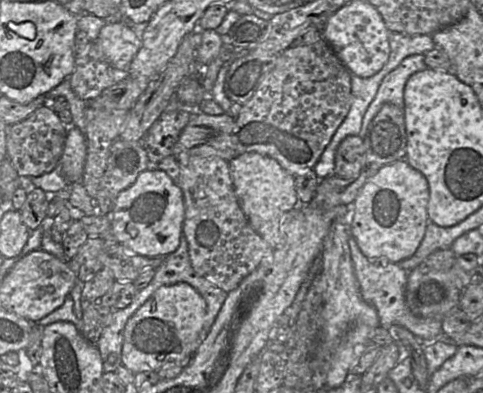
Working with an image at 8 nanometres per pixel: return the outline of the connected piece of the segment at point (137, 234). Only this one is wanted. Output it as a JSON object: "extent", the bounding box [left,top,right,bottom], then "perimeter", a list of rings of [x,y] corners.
{"extent":[111,169,185,258],"perimeter":[[[148,169],[118,195],[112,211],[111,231],[119,244],[129,252],[164,258],[180,245],[184,217],[185,202],[180,187],[164,171]]]}

